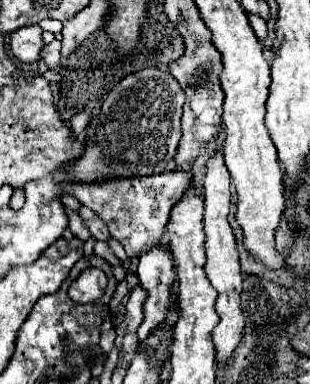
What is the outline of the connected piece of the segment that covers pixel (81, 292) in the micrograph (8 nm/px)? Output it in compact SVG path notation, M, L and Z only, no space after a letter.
M86 267L70 285L70 299L76 303L92 303L102 297L106 289L106 275L98 267Z

